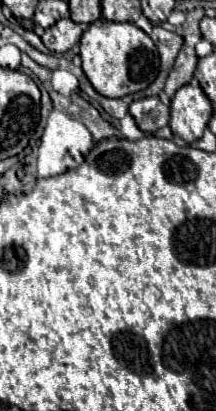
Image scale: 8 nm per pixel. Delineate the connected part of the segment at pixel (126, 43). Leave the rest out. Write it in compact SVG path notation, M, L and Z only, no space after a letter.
M102 18L92 22L82 34L80 58L86 78L94 90L106 98L122 98L148 88L160 68L156 46L144 30L132 22L108 22Z

